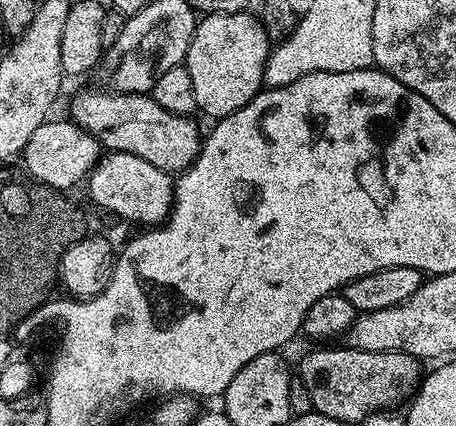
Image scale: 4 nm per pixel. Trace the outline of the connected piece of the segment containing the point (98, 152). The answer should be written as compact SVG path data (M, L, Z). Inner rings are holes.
M46 120L35 131L34 136L26 144L22 155L22 163L28 169L27 177L49 190L68 192L71 186L85 181L92 173L96 163L102 157L102 147L95 138L90 137L84 130L73 126L71 121L52 122Z

